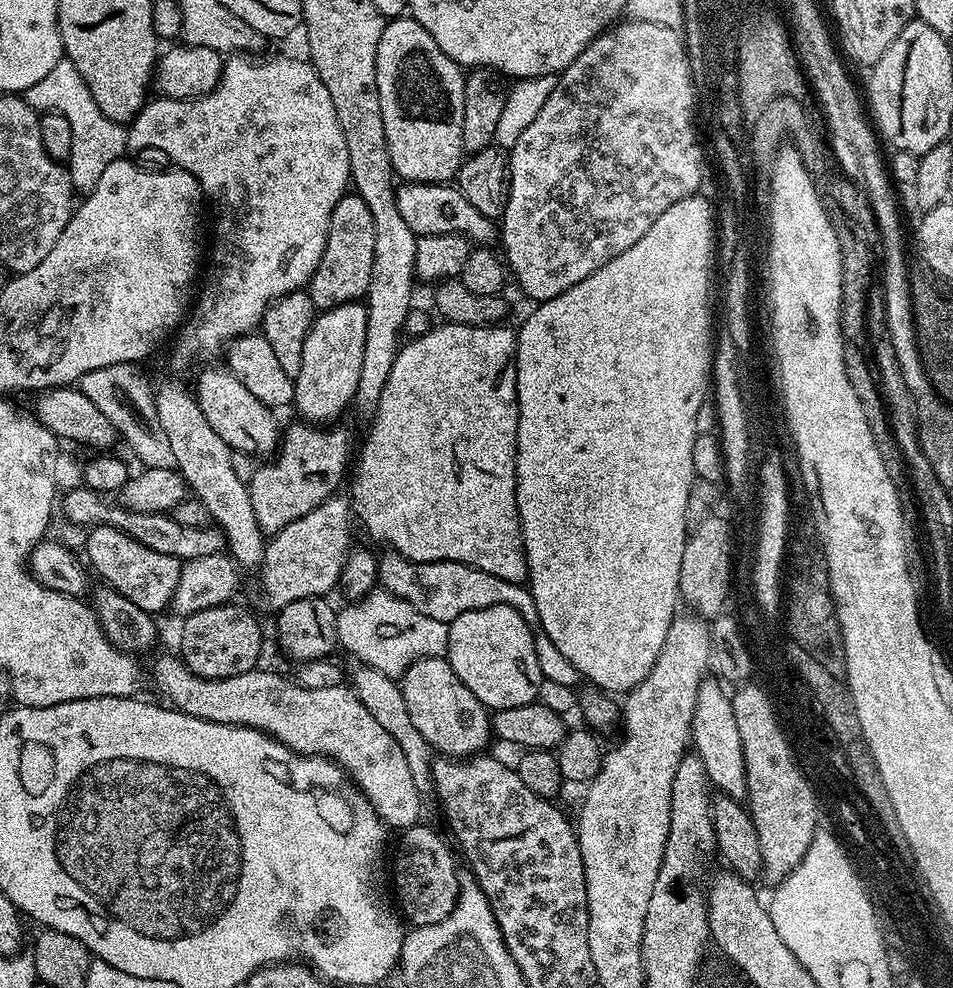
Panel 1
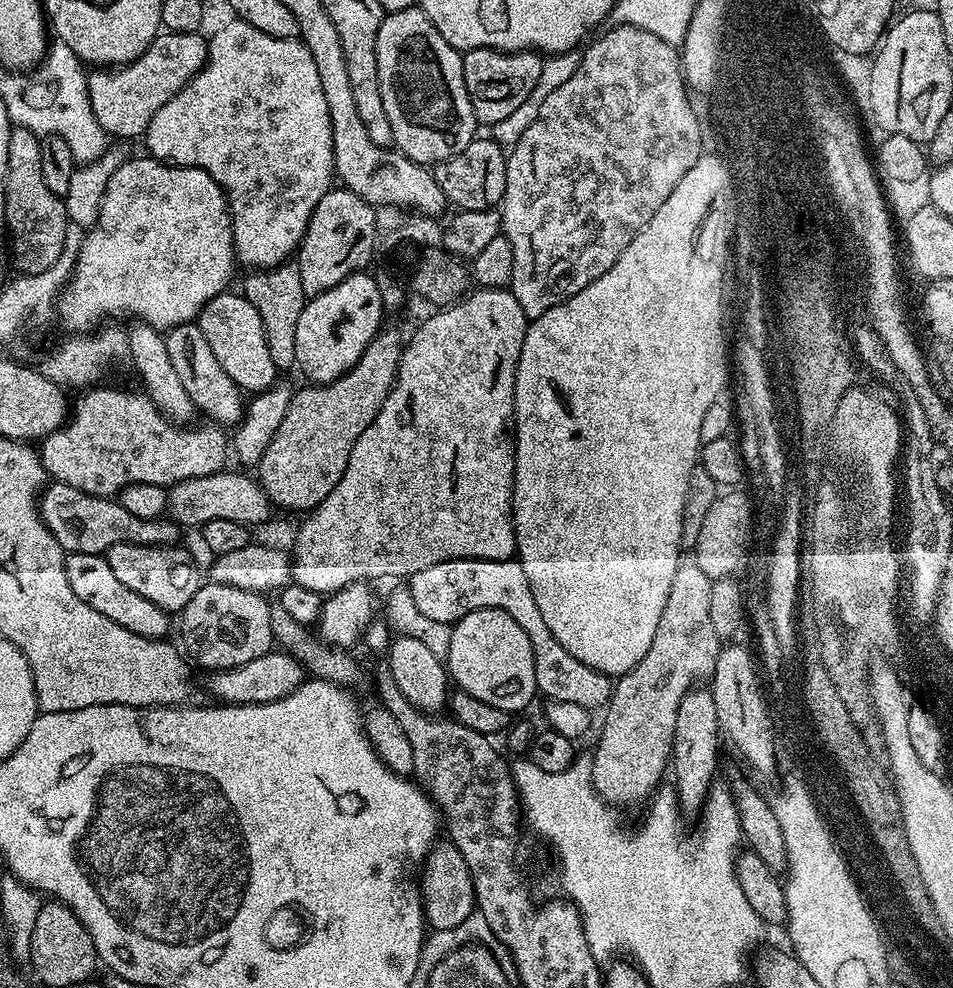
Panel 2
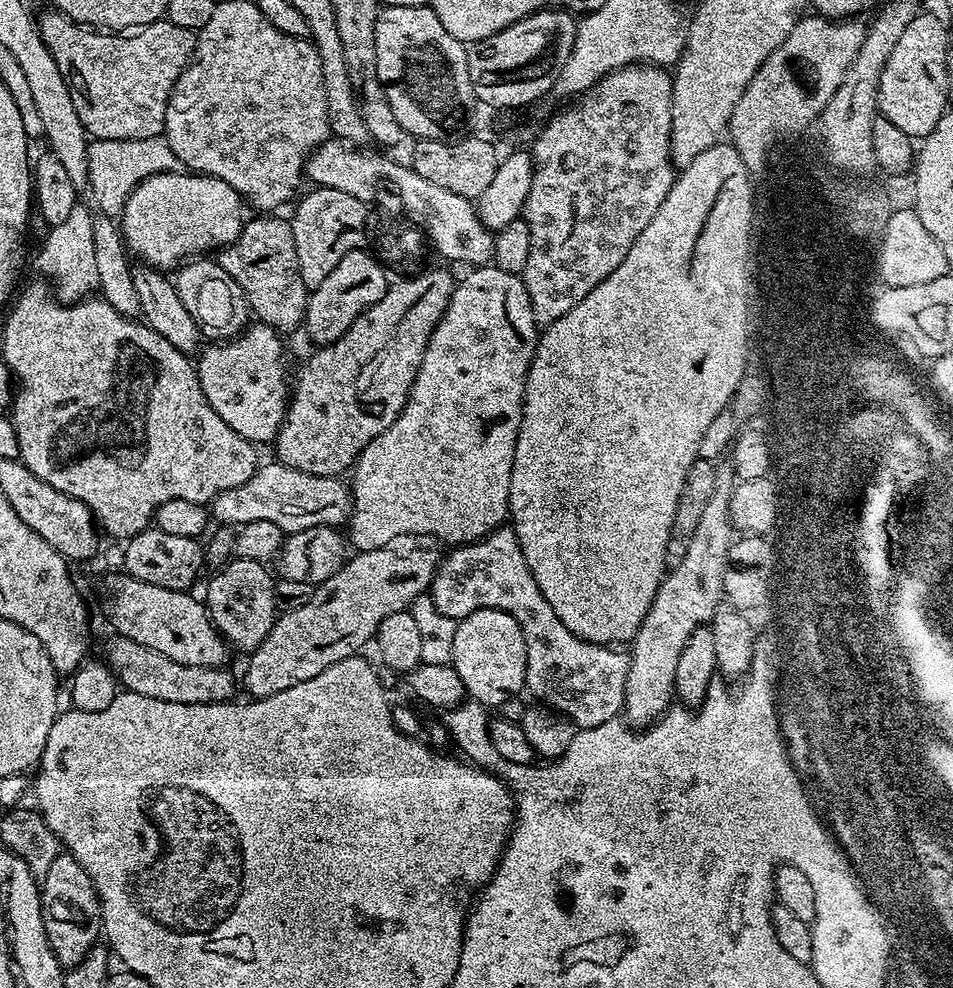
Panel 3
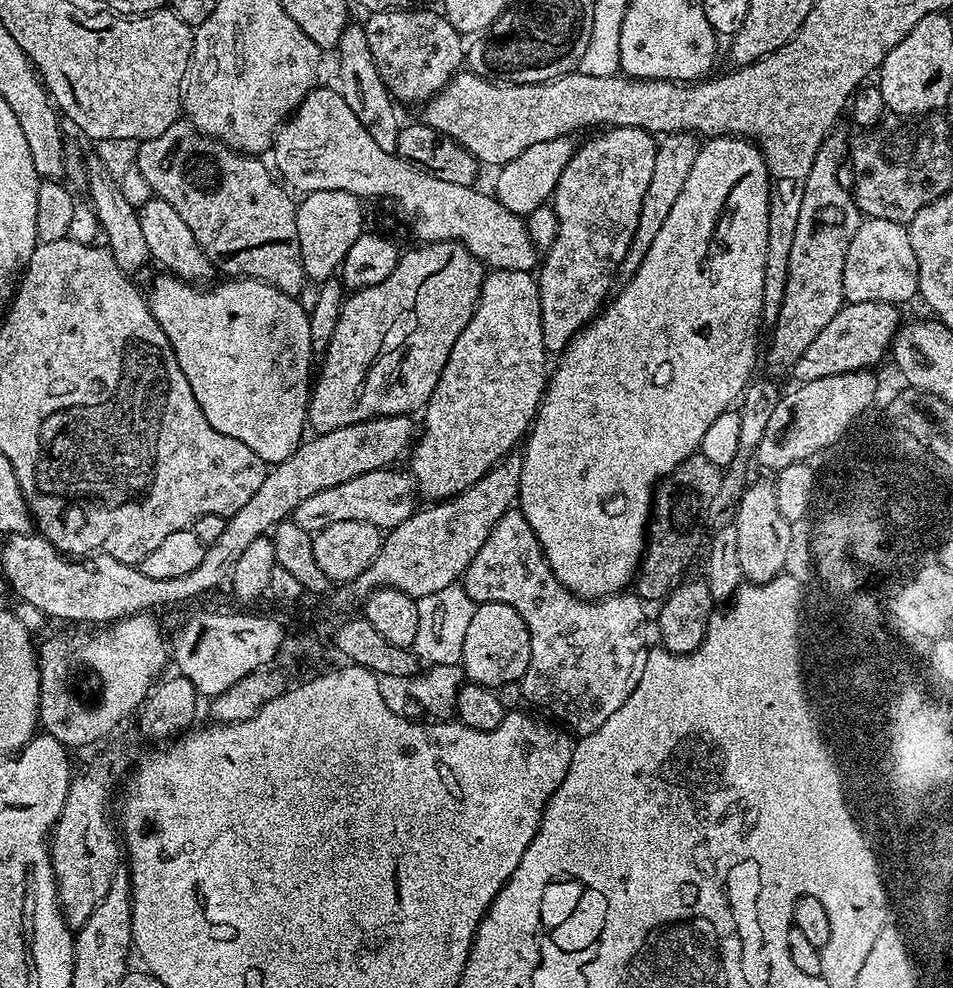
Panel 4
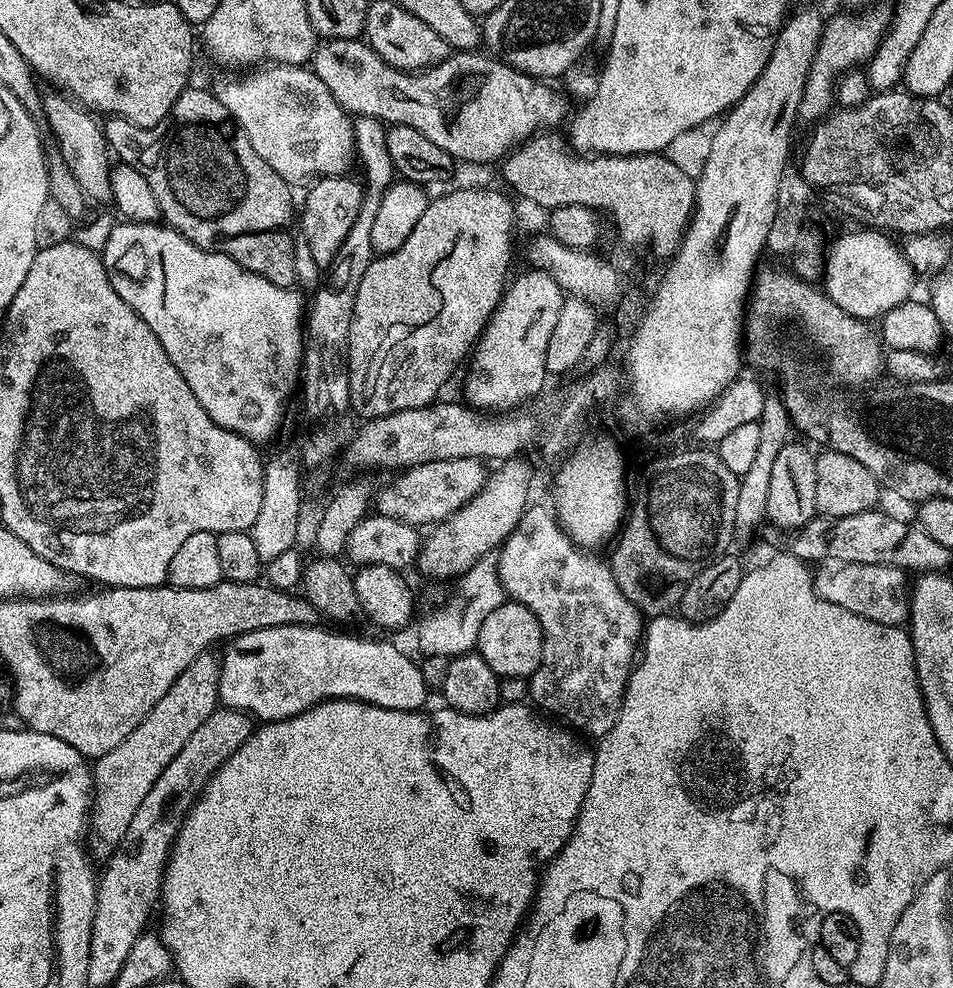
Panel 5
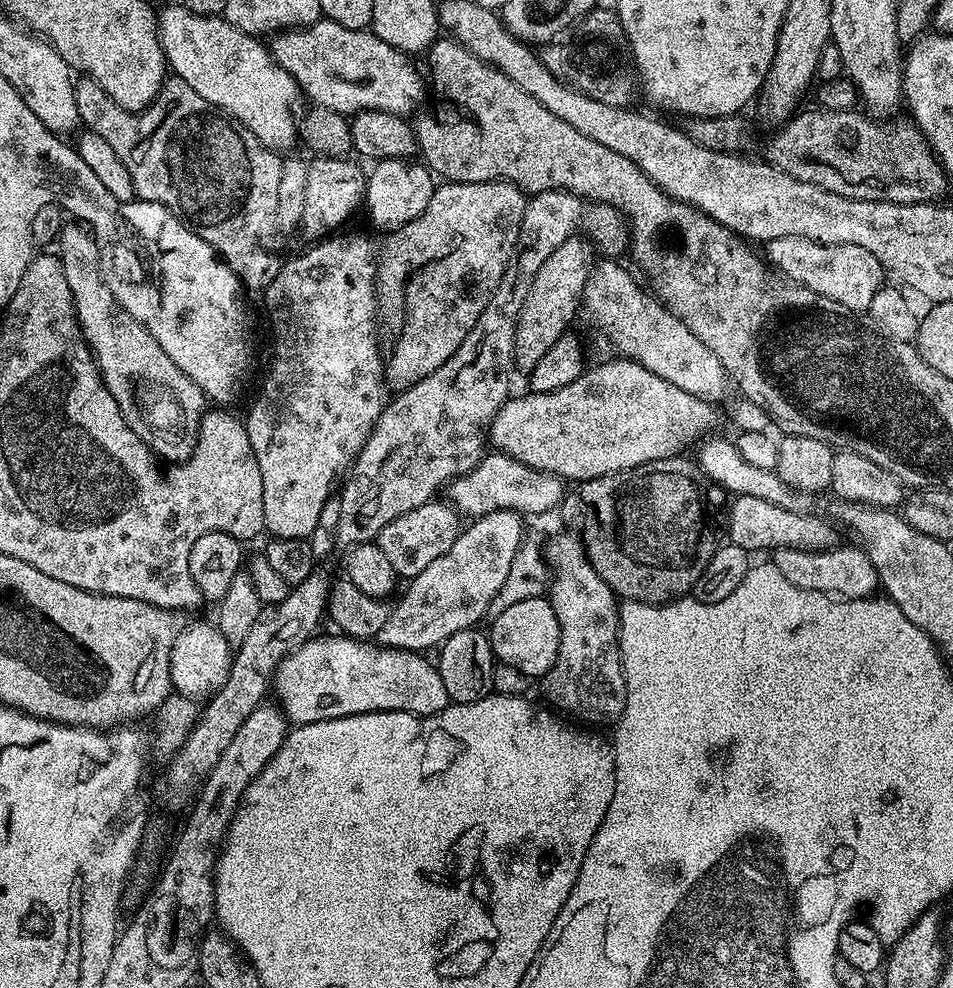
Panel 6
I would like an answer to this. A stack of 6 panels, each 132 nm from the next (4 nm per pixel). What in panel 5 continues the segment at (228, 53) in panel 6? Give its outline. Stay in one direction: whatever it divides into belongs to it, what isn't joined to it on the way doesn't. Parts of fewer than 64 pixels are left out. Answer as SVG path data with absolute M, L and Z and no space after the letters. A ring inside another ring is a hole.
M268 64L253 67L243 74L224 75L228 76L222 77L216 85L211 85L212 95L218 98L218 102L222 102L222 106L226 106L228 115L236 119L236 124L242 126L242 130L246 130L246 138L250 138L250 146L254 146L258 158L262 158L262 162L266 162L266 166L270 166L270 170L274 170L274 174L278 174L289 186L297 186L296 184L308 186L317 180L323 180L326 176L343 176L353 171L351 168L354 168L356 160L356 143L352 129L353 117L344 111L342 105L334 98L334 94L330 94L330 90L326 90L326 82L322 82L322 78L318 78L311 67L298 64Z

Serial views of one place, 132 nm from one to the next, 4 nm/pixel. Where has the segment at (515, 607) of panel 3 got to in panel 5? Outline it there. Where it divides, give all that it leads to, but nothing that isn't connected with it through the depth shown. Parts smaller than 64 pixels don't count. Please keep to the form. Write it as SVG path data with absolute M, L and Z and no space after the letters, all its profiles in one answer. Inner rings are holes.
M532 506L525 511L520 525L500 545L496 569L505 597L526 606L526 610L538 618L538 626L542 626L542 662L530 677L531 703L541 713L549 717L557 716L552 718L565 720L560 721L565 725L573 724L568 726L577 733L585 732L580 734L599 738L612 729L620 713L624 692L628 689L628 676L632 673L642 644L646 620L632 605L630 598L618 590L618 582L614 582L614 574L607 563L603 559L595 560L592 556L595 555L579 548L564 533L551 507Z

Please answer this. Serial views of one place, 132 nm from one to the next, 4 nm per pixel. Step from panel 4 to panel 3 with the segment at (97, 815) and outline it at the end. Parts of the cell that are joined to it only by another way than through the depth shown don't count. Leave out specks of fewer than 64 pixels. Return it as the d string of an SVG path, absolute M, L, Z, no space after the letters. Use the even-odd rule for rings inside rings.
M61 852L57 856L48 869L48 874L41 881L40 909L48 945L61 968L72 968L78 962L82 962L82 958L86 958L86 954L92 948L97 947L102 936L100 899L96 896L89 875L67 852Z

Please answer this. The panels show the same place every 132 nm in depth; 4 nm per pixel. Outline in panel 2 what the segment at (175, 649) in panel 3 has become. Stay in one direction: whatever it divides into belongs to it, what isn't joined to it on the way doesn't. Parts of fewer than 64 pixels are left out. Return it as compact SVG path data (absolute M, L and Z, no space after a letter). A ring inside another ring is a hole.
M69 552L65 555L66 578L70 578L70 587L86 606L98 610L98 614L106 614L110 622L118 622L118 626L126 626L134 634L142 634L151 640L167 637L169 613L163 612L150 598L142 598L135 590L130 590L118 579L114 570L110 570L110 562L104 554L78 554Z

